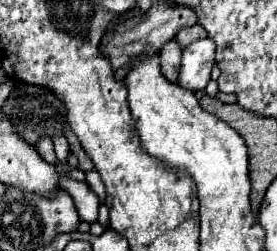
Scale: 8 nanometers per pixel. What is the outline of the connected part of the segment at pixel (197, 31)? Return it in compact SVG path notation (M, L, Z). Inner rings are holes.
M201 25L185 27L185 29L181 29L181 31L175 35L175 39L179 41L181 47L187 47L187 45L191 45L193 41L197 41L197 39L205 39L205 37L207 37L207 33L203 31Z

